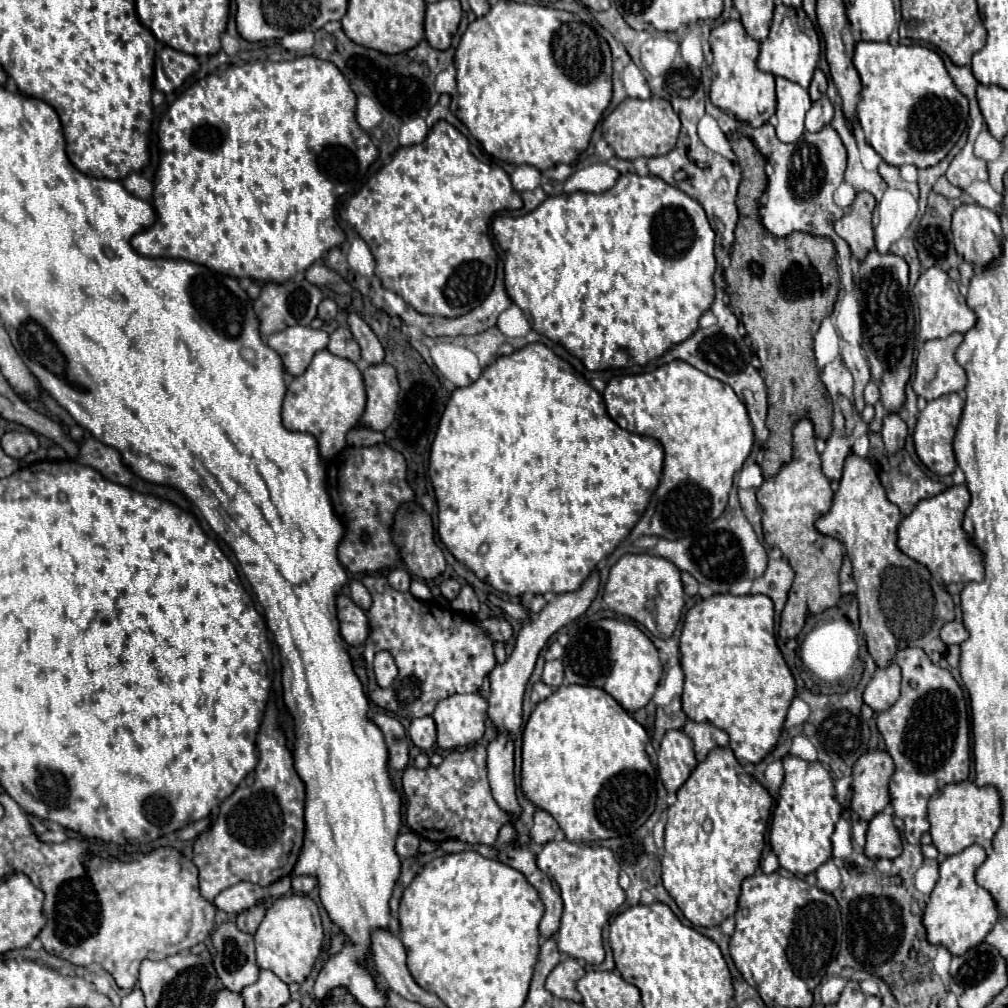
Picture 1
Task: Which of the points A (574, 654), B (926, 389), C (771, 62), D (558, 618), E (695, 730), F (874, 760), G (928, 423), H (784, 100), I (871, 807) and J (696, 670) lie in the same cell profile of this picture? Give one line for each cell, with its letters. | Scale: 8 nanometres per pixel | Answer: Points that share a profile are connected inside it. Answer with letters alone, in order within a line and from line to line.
A
B
C
D
E
F I
G
H
J

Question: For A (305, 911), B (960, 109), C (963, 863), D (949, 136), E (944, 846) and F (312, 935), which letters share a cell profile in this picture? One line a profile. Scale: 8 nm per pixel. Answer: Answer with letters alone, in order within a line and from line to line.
A F
B D
C
E

